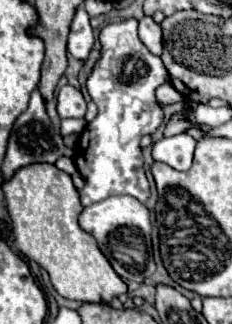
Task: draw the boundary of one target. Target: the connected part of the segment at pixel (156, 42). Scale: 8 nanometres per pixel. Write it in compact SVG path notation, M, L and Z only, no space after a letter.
M144 16L144 18L140 20L138 34L140 34L140 40L142 40L154 54L160 56L160 52L162 52L162 30L160 30L160 26L154 22L152 16Z

